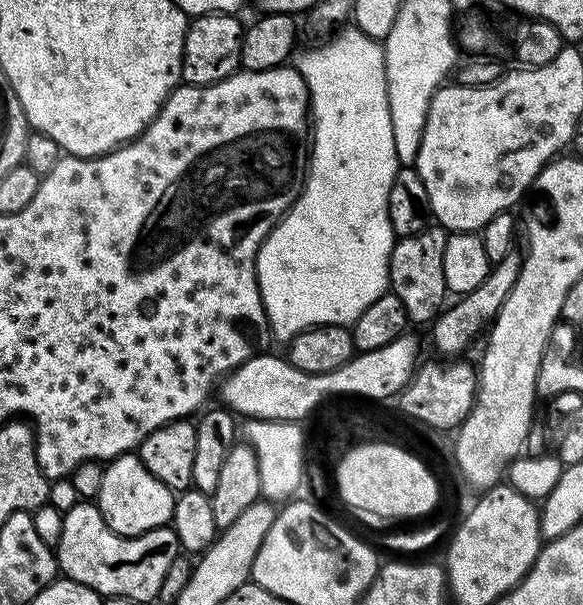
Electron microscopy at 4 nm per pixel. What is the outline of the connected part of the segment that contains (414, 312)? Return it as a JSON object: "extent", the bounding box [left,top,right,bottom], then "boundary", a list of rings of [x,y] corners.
{"extent":[388,224,448,325],"boundary":[[[433,224],[415,237],[396,241],[391,252],[390,272],[388,274],[389,286],[392,293],[395,293],[405,306],[408,321],[414,325],[415,323],[426,323],[426,325],[432,323],[444,305],[445,296],[447,297],[447,281],[444,279],[444,250],[447,235],[448,231],[444,227]]]}

